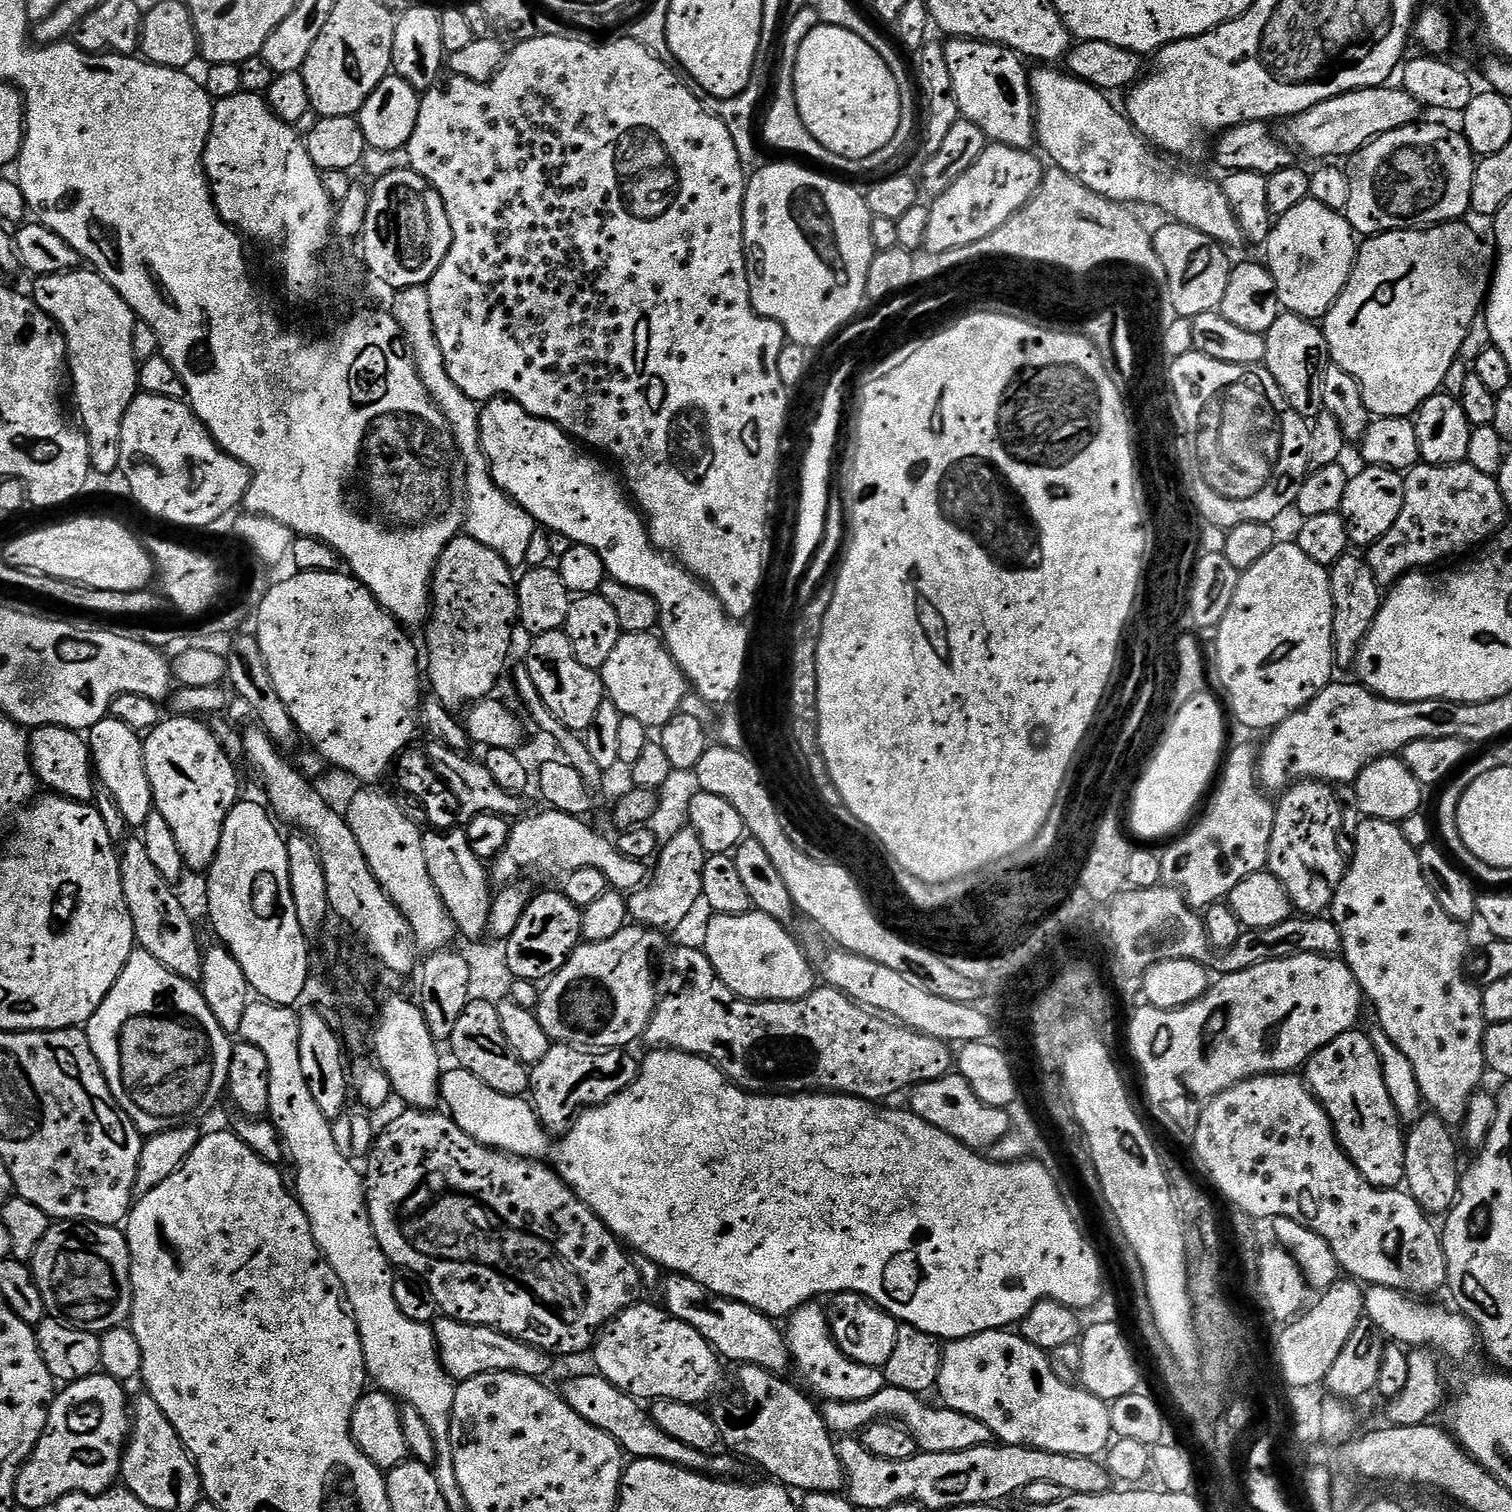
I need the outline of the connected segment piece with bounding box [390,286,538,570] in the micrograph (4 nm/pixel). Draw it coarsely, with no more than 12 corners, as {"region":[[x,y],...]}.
{"region":[[427,287],[390,305],[464,461],[463,531],[513,570],[536,520],[492,480],[480,408],[446,370]]}

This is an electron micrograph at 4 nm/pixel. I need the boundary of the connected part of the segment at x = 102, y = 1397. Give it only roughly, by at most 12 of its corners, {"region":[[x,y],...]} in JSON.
{"region":[[121,1381],[55,1393],[16,1475],[19,1507],[117,1483],[130,1435]]}

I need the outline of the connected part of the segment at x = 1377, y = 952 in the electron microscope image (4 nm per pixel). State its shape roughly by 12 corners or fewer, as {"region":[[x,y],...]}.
{"region":[[1361,819],[1330,918],[1425,1105],[1463,1125],[1484,997],[1399,823]]}

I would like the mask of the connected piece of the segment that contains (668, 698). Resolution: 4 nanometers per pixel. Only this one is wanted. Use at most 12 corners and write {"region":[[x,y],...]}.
{"region":[[620,635],[598,671],[620,715],[659,730],[690,690],[663,639]]}

